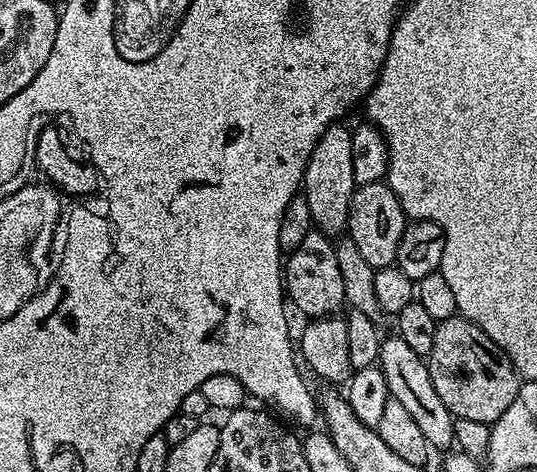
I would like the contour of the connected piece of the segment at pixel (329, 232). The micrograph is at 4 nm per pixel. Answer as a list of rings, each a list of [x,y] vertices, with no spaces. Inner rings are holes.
[[[330,126],[320,137],[320,141],[316,141],[316,149],[312,149],[312,157],[306,166],[300,188],[301,194],[308,201],[314,227],[327,237],[341,236],[347,230],[352,197],[356,190],[352,177],[351,128],[342,126]]]

